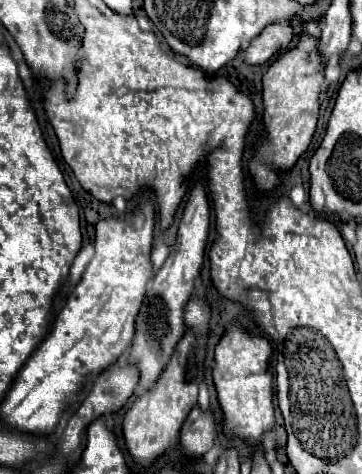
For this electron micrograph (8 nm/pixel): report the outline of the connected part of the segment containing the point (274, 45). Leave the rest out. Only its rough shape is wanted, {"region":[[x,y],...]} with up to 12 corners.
{"region":[[287,22],[265,26],[245,50],[245,62],[265,64],[289,48],[293,30]]}

